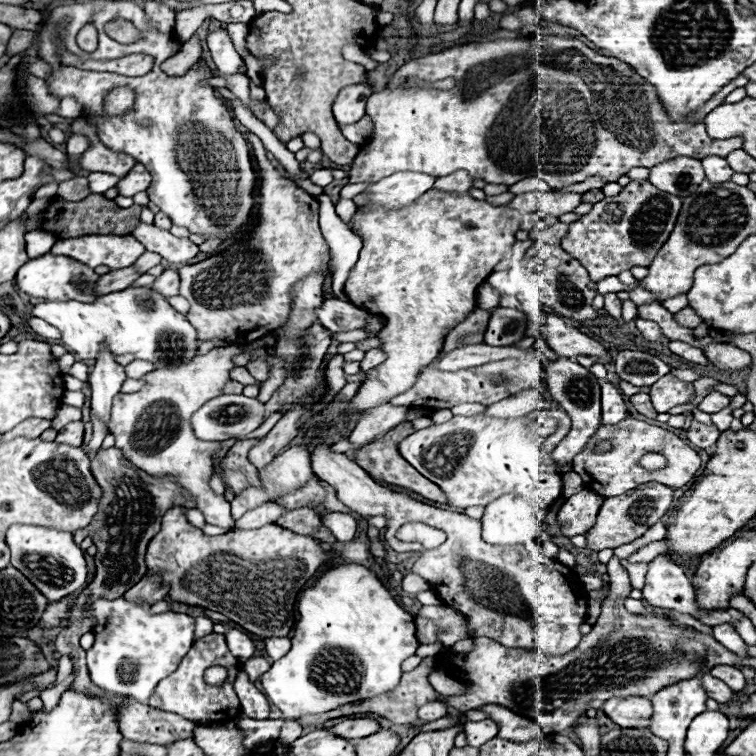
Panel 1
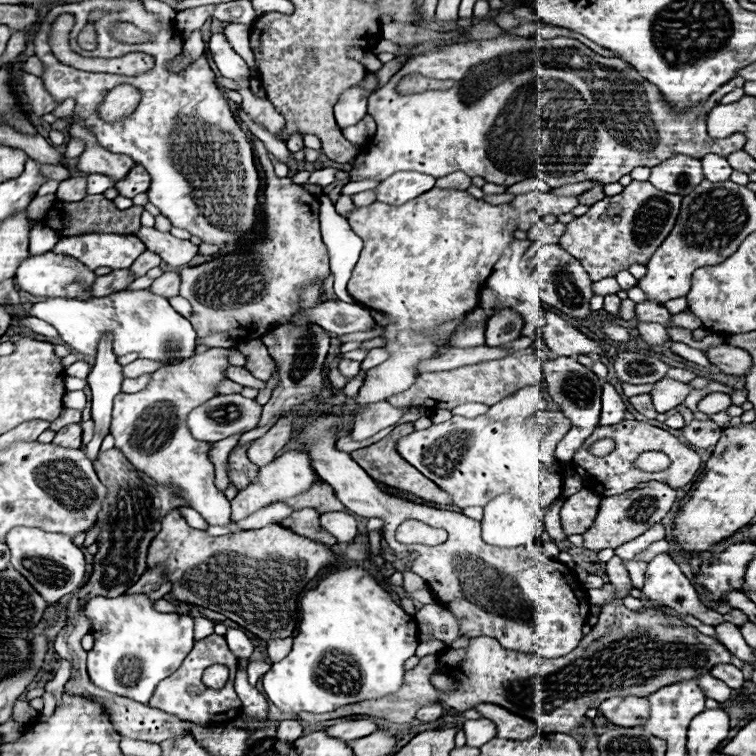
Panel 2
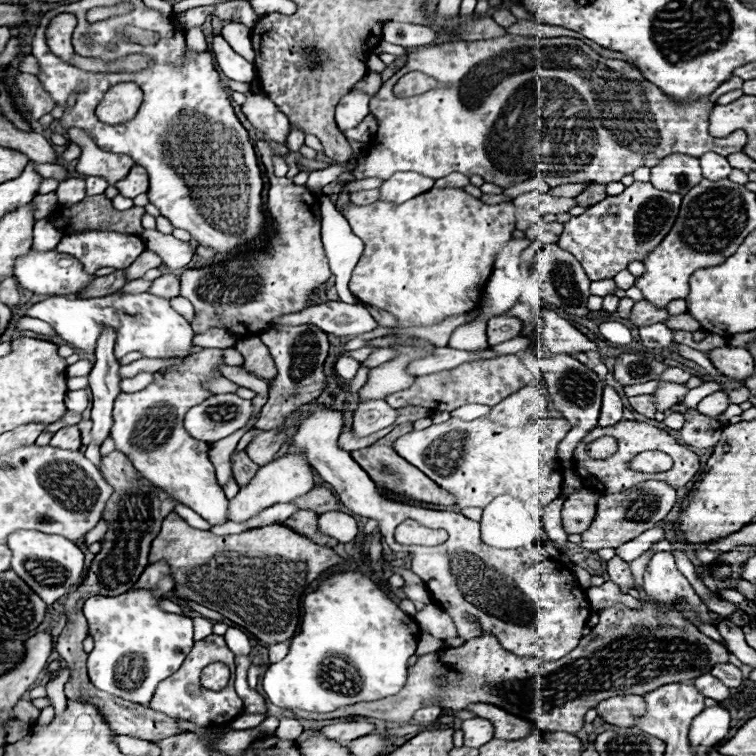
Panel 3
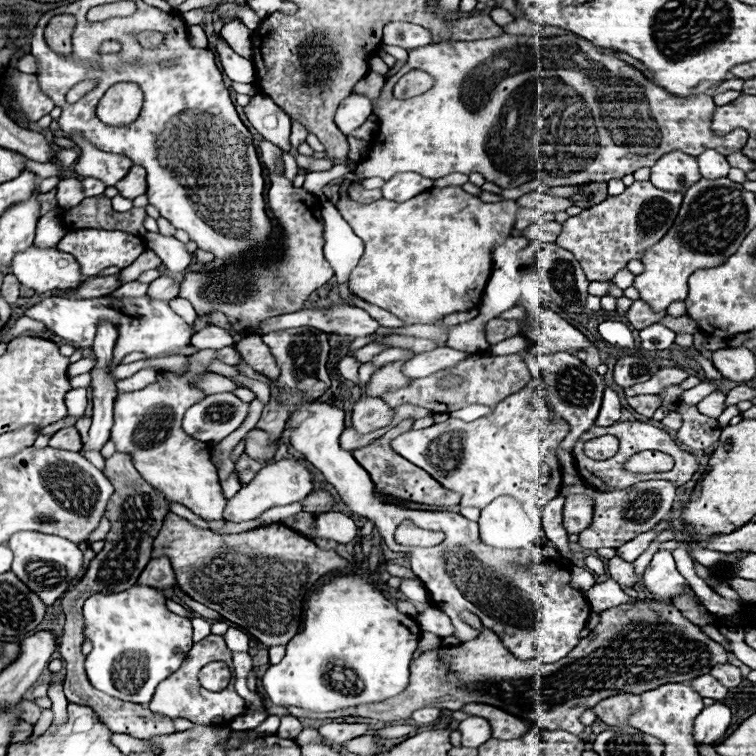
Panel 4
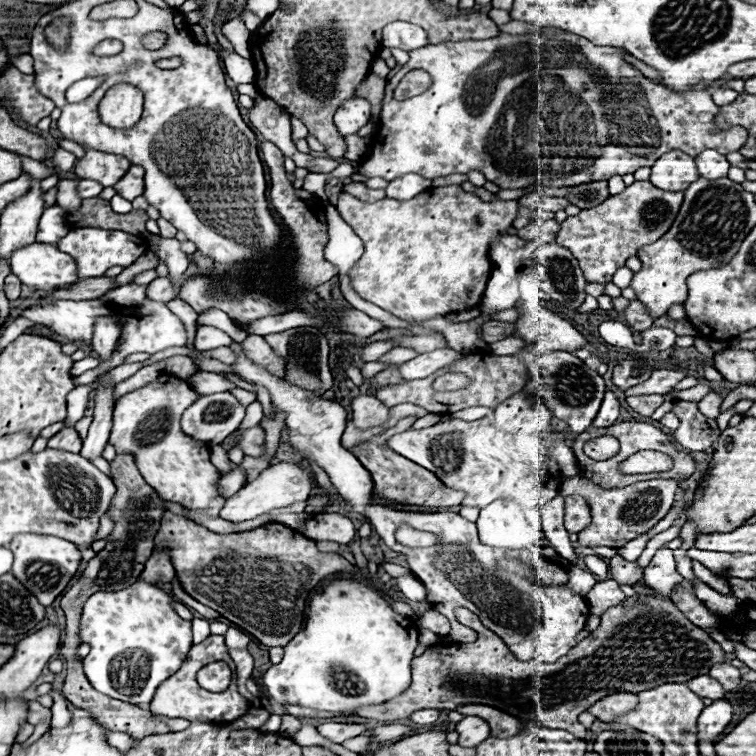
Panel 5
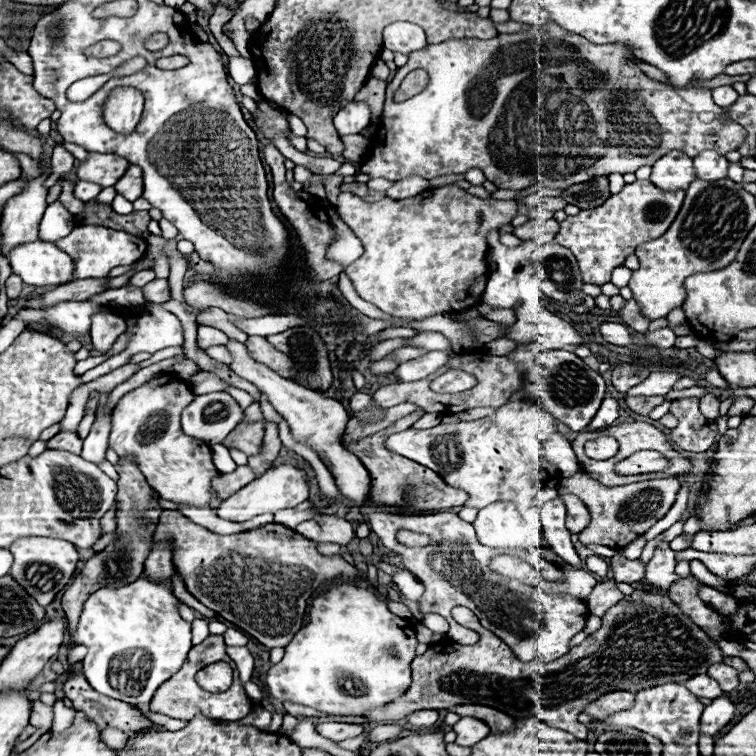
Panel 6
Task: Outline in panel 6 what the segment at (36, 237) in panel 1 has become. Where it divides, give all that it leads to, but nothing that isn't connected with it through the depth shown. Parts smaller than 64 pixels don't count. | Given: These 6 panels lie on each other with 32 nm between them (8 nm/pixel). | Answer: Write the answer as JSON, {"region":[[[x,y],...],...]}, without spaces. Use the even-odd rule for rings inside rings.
{"region":[[[60,200],[52,202],[42,218],[40,224],[40,238],[48,240],[48,242],[56,242],[58,238],[64,238],[68,232],[72,232],[76,228],[76,220],[74,214],[70,214]]]}

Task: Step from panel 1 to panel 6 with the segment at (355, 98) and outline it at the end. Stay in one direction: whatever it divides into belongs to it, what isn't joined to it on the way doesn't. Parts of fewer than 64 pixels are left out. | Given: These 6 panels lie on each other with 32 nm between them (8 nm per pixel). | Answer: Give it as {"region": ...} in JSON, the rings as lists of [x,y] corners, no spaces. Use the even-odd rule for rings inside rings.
{"region":[[[364,102],[346,104],[336,116],[334,126],[340,136],[344,134],[360,134],[370,124],[370,108]]]}

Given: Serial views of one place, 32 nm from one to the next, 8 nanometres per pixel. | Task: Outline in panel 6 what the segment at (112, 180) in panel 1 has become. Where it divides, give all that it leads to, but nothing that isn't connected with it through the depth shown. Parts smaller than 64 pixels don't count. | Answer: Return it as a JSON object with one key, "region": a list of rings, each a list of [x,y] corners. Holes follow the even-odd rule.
{"region":[[[82,180],[74,186],[74,196],[82,202],[94,200],[98,196],[98,192],[100,192],[100,188],[96,188],[96,184],[88,184],[88,182],[82,182]]]}

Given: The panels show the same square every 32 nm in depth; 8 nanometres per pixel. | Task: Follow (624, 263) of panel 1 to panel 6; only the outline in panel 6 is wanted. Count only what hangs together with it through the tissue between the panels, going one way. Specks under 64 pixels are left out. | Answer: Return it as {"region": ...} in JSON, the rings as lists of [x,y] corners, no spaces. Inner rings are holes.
{"region":[[[634,180],[632,184],[624,184],[624,188],[618,194],[612,194],[602,206],[580,210],[580,214],[568,216],[564,222],[560,222],[554,242],[572,250],[586,284],[602,286],[610,282],[612,270],[622,266],[626,256],[634,254],[636,244],[662,236],[670,228],[682,202],[682,190],[666,192],[656,188],[650,180]]]}

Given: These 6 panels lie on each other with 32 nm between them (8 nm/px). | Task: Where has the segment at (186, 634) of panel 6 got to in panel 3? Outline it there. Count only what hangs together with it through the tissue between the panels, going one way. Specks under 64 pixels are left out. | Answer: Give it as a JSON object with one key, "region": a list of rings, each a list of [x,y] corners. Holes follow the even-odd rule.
{"region":[[[128,590],[118,596],[92,596],[84,602],[84,616],[88,622],[88,636],[94,640],[94,650],[88,654],[88,676],[90,682],[112,696],[136,702],[136,704],[148,704],[156,686],[168,678],[172,672],[180,668],[188,652],[192,650],[192,618],[178,616],[172,612],[164,612],[160,608],[162,598],[154,596],[154,592],[148,590]]]}

